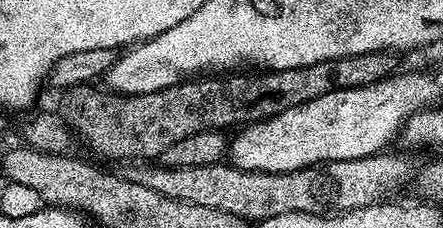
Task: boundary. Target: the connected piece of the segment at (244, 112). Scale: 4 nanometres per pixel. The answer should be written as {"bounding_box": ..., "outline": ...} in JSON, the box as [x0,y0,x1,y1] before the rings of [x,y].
{"bounding_box":[63,51,398,161],"outline":[[[388,51],[359,53],[350,59],[332,59],[316,63],[310,67],[287,69],[286,71],[262,70],[260,73],[229,73],[224,77],[193,77],[188,81],[178,81],[173,87],[159,89],[155,93],[142,95],[119,95],[115,91],[102,89],[97,85],[82,85],[68,88],[65,99],[63,122],[78,140],[81,139],[97,155],[105,159],[129,159],[128,161],[153,161],[162,155],[175,141],[191,137],[191,133],[204,131],[225,131],[229,127],[248,124],[250,121],[270,119],[273,115],[295,105],[307,105],[315,97],[323,97],[332,91],[346,91],[352,87],[362,87],[388,79],[398,70],[398,56]]]}

